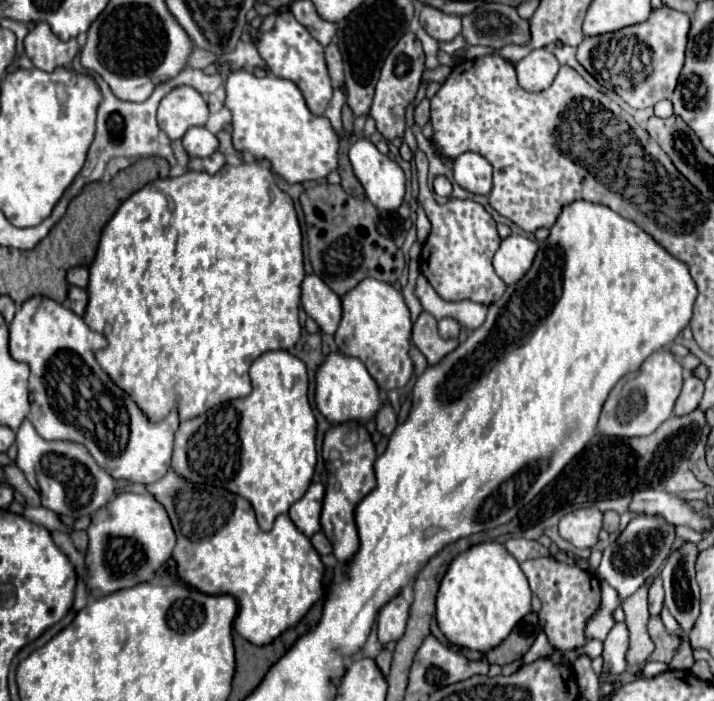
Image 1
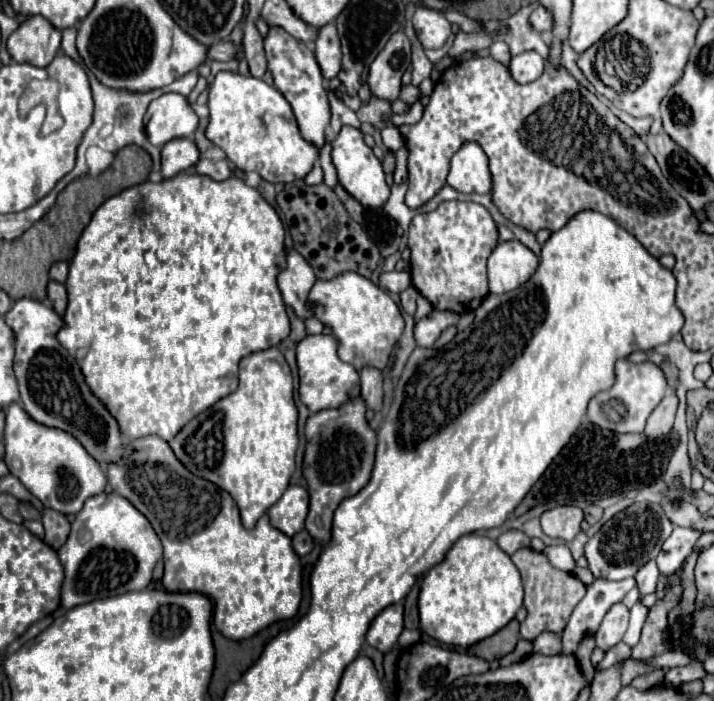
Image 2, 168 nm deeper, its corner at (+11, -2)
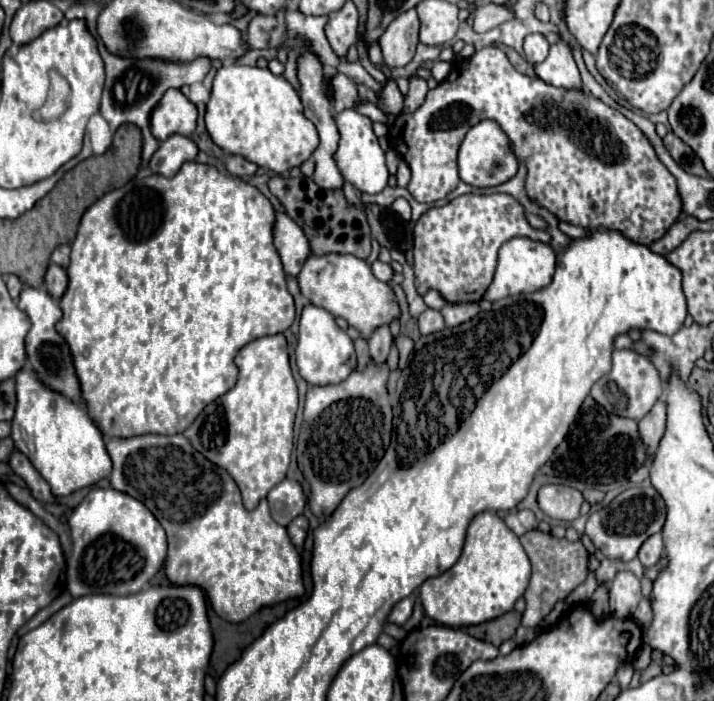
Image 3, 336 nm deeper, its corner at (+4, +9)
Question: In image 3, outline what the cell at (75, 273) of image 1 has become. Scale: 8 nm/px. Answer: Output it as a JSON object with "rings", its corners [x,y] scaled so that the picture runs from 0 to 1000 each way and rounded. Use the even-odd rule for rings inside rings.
{"rings":[[[81,350],[76,358],[73,358],[73,372],[84,381],[95,381],[95,372],[98,372],[98,350]]]}

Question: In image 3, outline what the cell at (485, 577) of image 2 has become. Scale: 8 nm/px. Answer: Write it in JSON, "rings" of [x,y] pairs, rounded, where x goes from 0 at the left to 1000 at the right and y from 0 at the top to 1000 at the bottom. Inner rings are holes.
{"rings":[[[692,729],[669,732],[653,760],[653,775],[636,809],[605,823],[588,837],[594,874],[627,894],[669,892],[714,872],[725,852],[734,849],[742,829],[739,792],[709,746]]]}

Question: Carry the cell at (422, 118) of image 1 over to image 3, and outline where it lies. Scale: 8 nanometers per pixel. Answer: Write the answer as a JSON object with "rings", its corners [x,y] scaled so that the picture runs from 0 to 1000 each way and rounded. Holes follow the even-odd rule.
{"rings":[[[543,116],[543,118],[535,124],[535,130],[532,130],[532,136],[529,136],[529,153],[532,153],[538,161],[543,161],[543,164],[557,164],[557,161],[563,158],[563,153],[566,153],[566,147],[563,147],[563,133],[557,130],[557,124],[555,124],[552,116]]]}

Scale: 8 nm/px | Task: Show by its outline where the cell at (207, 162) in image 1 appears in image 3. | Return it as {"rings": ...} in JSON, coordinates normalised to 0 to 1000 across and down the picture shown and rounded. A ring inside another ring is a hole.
{"rings":[[[328,221],[317,224],[314,235],[317,235],[319,247],[328,250],[328,252],[345,252],[345,250],[356,250],[361,244],[359,233],[350,233],[342,224],[328,224]]]}

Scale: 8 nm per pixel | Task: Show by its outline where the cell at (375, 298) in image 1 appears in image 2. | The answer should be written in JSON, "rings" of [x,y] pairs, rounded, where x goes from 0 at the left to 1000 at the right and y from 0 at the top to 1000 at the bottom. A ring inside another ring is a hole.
{"rings":[[[483,388],[483,394],[472,394],[472,399],[444,399],[433,428],[441,434],[441,454],[464,468],[466,479],[475,485],[472,502],[478,514],[497,522],[497,528],[520,522],[536,531],[542,525],[550,494],[567,462],[556,434],[539,414],[534,414],[517,397],[500,394],[500,388]]]}

